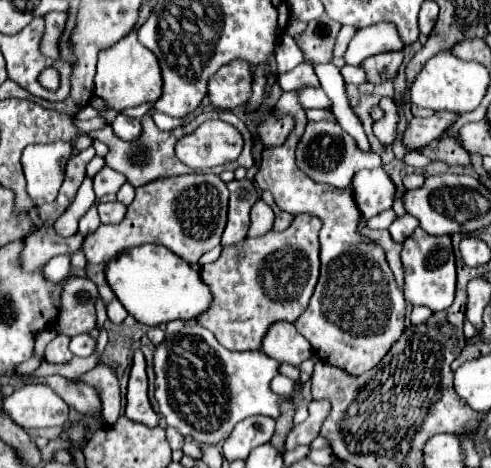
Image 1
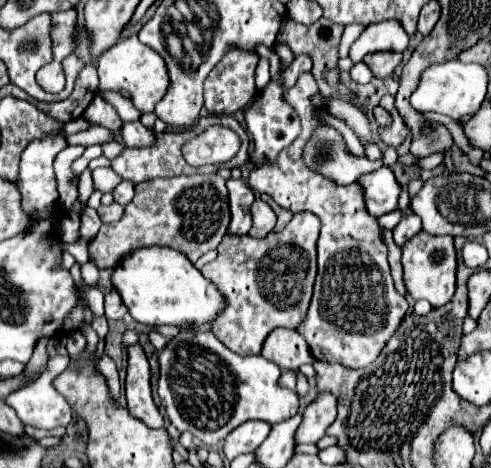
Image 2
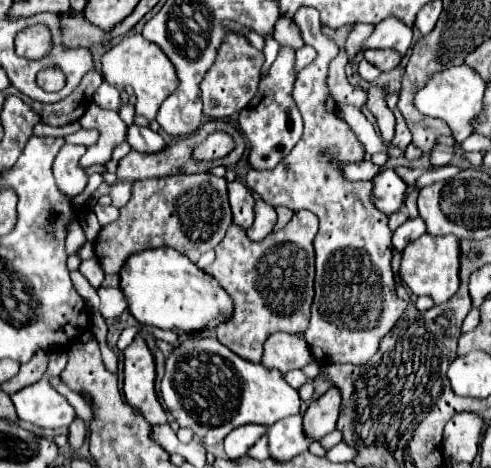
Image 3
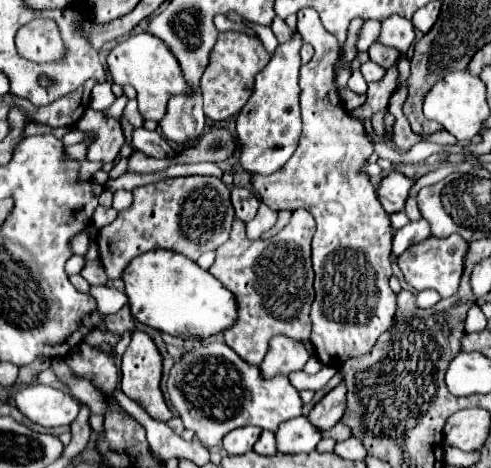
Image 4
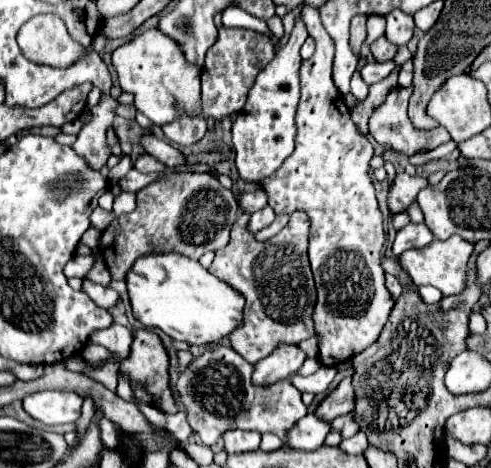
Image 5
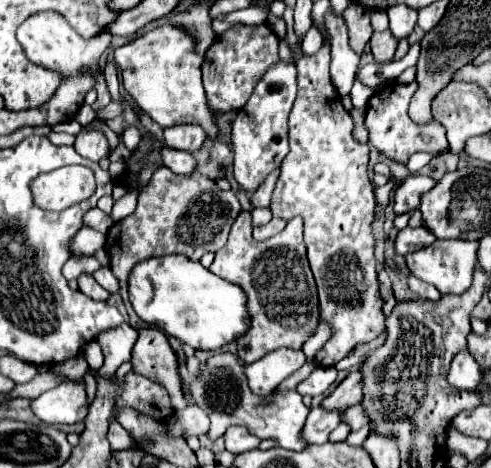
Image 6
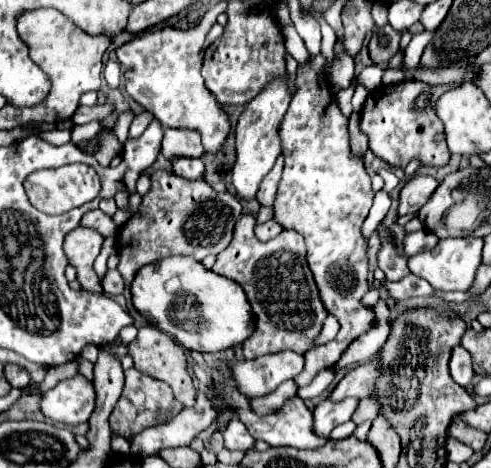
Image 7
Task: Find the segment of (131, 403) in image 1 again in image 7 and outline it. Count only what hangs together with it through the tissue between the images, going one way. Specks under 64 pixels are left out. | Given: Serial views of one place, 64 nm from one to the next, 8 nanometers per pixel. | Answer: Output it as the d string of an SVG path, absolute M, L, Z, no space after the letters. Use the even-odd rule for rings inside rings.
M146 326L138 330L138 336L128 344L128 354L134 358L134 368L156 378L162 380L166 384L170 384L174 396L184 404L184 406L194 406L196 402L196 388L192 382L192 374L188 370L188 358L182 346L178 346L172 336L160 332L154 326Z

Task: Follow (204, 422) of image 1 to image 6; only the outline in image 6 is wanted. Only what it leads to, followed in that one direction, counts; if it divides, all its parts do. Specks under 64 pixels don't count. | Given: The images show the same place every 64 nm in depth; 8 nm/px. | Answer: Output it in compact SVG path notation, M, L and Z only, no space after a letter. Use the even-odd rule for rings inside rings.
M216 352L206 368L198 374L198 378L190 386L192 402L202 406L210 416L210 430L208 436L212 440L220 438L228 426L240 424L246 426L250 434L258 436L260 440L274 440L278 446L288 450L304 450L308 444L302 440L302 428L308 416L308 408L302 402L302 396L294 392L274 392L272 396L256 396L254 392L248 392L248 384L244 384L244 364L238 360L238 356L230 352Z

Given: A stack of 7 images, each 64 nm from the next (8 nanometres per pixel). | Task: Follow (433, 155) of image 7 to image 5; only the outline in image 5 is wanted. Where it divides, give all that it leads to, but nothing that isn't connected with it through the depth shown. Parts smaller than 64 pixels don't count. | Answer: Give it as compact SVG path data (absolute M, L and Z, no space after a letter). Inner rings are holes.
M402 86L392 88L390 94L386 96L386 100L372 112L370 122L368 122L370 134L372 134L372 138L374 138L380 146L384 146L384 148L388 148L388 150L400 148L400 150L404 150L404 152L400 152L400 154L406 154L406 156L412 156L412 154L416 154L416 152L420 152L420 150L434 150L434 148L438 148L440 144L448 142L448 132L444 132L444 128L440 128L440 126L436 126L436 128L432 128L432 130L418 130L418 128L414 128L414 126L410 124L408 114L406 114L410 94L412 94L412 88L402 88Z

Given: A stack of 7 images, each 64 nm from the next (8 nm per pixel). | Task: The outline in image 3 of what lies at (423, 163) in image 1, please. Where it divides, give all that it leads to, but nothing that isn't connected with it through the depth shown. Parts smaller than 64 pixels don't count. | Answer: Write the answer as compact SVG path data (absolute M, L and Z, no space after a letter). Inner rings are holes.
M446 145L436 146L430 153L430 163L433 168L446 165L453 155L453 149Z

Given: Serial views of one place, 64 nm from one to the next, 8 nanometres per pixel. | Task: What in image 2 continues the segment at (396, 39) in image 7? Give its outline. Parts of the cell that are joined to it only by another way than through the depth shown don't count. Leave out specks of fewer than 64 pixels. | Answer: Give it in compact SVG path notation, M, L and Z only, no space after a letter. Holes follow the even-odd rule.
M374 52L374 54L364 56L364 62L374 72L376 78L384 78L384 76L394 74L394 68L402 62L402 54L398 54L398 52Z

